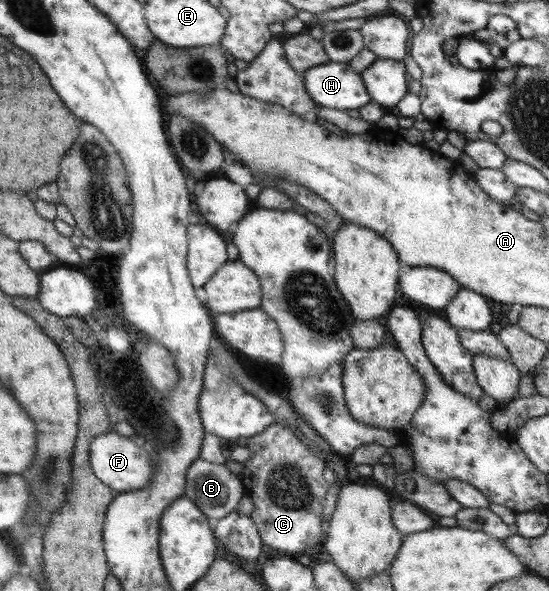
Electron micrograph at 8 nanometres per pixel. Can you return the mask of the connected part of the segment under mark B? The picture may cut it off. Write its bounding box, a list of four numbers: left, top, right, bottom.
[183,458,246,522]

